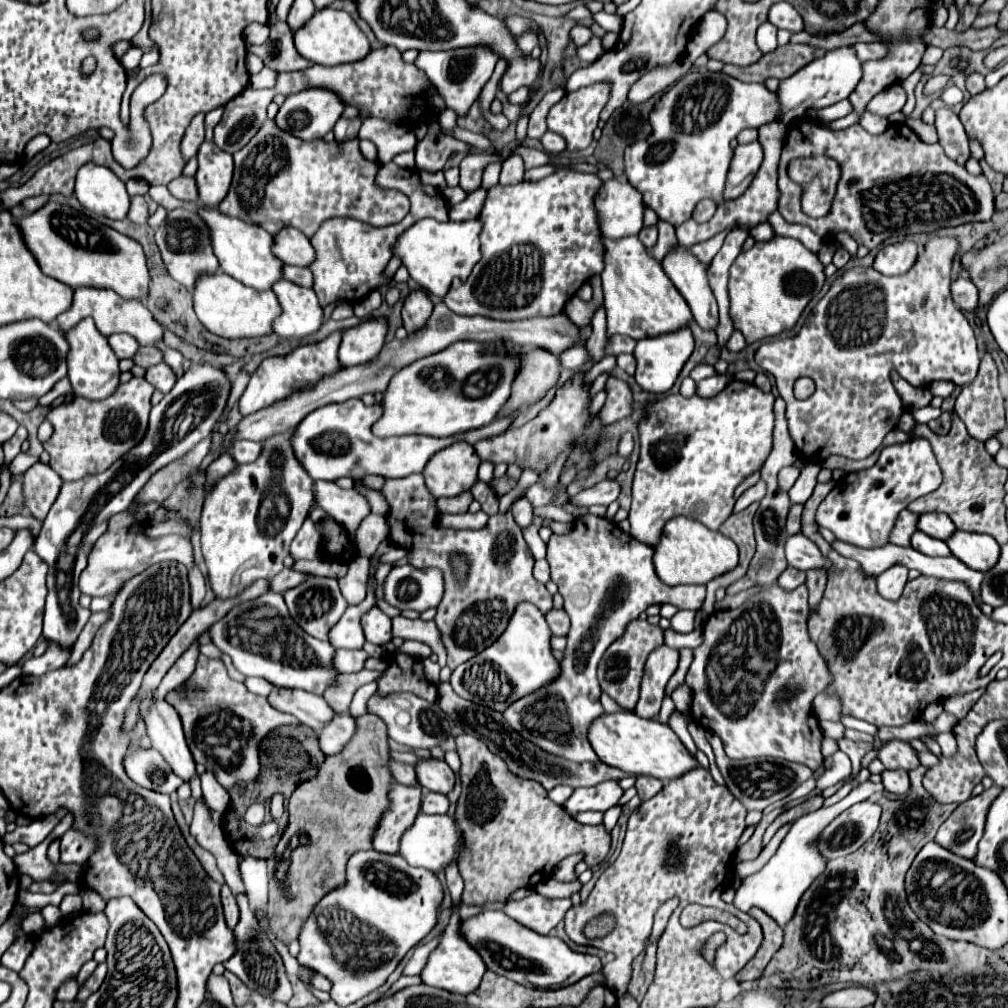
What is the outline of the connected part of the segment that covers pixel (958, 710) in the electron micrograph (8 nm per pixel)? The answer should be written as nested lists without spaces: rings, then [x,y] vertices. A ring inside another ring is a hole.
[[[975,690],[975,692],[969,692],[969,694],[959,694],[959,696],[947,698],[945,704],[943,704],[943,708],[947,712],[955,714],[957,718],[963,718],[971,710],[971,706],[981,698],[981,694],[983,694],[983,690]]]

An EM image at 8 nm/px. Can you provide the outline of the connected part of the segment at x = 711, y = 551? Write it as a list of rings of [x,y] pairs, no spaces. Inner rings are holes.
[[[683,516],[673,518],[665,524],[661,542],[655,546],[655,572],[657,576],[669,584],[707,584],[711,578],[717,578],[733,568],[737,568],[739,550],[731,538],[723,538],[721,532],[713,532],[697,520],[689,520]]]

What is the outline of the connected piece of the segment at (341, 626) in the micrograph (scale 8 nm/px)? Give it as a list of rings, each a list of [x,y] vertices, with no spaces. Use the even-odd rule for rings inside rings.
[[[367,590],[367,598],[359,606],[349,606],[345,614],[339,618],[339,622],[329,630],[329,644],[333,648],[349,648],[359,650],[365,644],[363,628],[359,624],[361,614],[365,614],[375,604],[375,596],[371,590]]]

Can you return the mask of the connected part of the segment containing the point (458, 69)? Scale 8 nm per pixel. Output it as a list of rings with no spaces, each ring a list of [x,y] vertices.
[[[471,46],[471,48],[457,48],[457,50],[445,50],[445,52],[421,52],[415,64],[429,76],[437,92],[443,96],[445,106],[453,108],[457,116],[461,116],[481,94],[483,86],[487,84],[487,80],[495,70],[497,60],[499,56],[493,54],[489,46]]]

